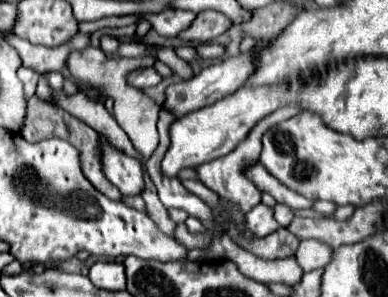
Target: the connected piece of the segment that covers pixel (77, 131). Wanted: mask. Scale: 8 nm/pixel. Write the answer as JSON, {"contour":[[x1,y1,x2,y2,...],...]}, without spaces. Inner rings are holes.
{"contour":[[32,95,28,99,28,117,24,119,24,129,22,129,22,135,26,141,30,143,36,143,40,139,50,139,50,137,58,137,58,139,64,139,68,143,72,143,78,153,80,153,80,165,82,165,82,173,86,175,86,179,100,191,104,193,106,197,110,199,120,199,120,191,104,177,102,169,100,169,100,163,98,163,98,157,96,157,96,145,98,145,98,133,88,127,86,123,82,123,78,117,72,117,68,111,40,99,38,95]]}

